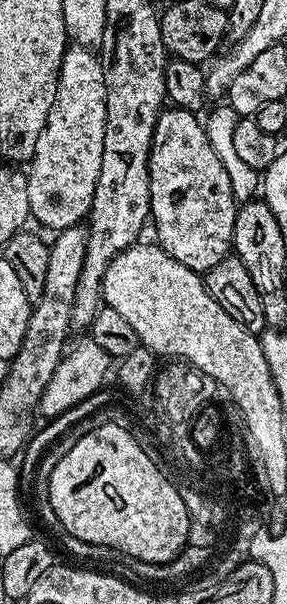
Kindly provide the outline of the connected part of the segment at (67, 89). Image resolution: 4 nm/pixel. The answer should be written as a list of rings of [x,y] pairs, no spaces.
[[[77,45],[65,50],[48,124],[42,129],[38,145],[26,167],[31,218],[49,227],[52,233],[83,224],[92,210],[94,189],[102,169],[102,141],[106,133],[105,64],[96,54],[95,50]]]

